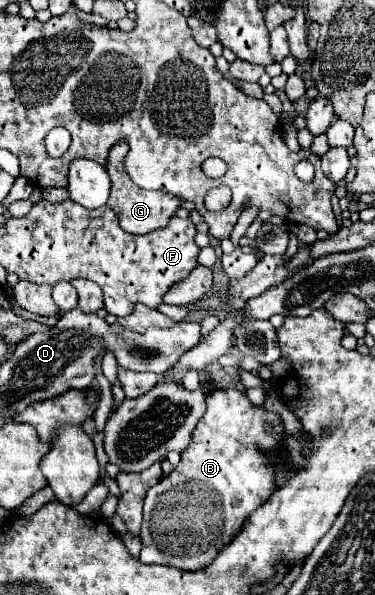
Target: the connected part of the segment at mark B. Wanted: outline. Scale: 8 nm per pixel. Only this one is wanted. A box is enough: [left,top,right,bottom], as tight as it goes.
[140,389,280,571]

